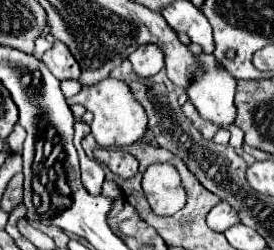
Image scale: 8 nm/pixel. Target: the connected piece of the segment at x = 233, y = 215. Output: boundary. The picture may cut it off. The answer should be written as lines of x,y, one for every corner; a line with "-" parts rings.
221,201
219,205
215,205
215,207
209,211
209,215
207,215
207,225
209,225
213,231
219,231
219,233
227,231
229,227
233,227
233,225
237,225
237,223
239,223
237,211
235,211
229,203
225,203
225,201

